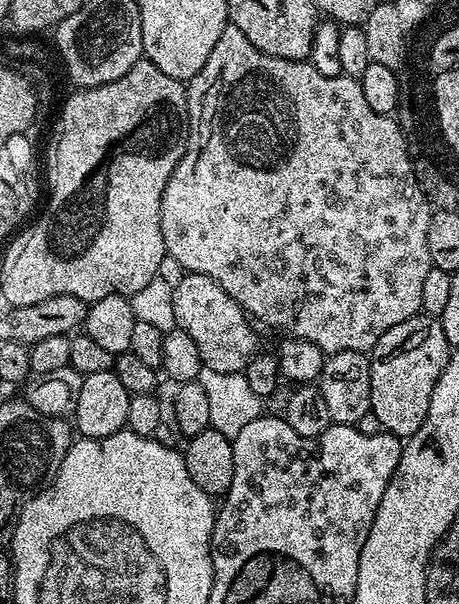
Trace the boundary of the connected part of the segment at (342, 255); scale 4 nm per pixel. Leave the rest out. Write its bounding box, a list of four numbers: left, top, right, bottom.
[160,23,433,355]

